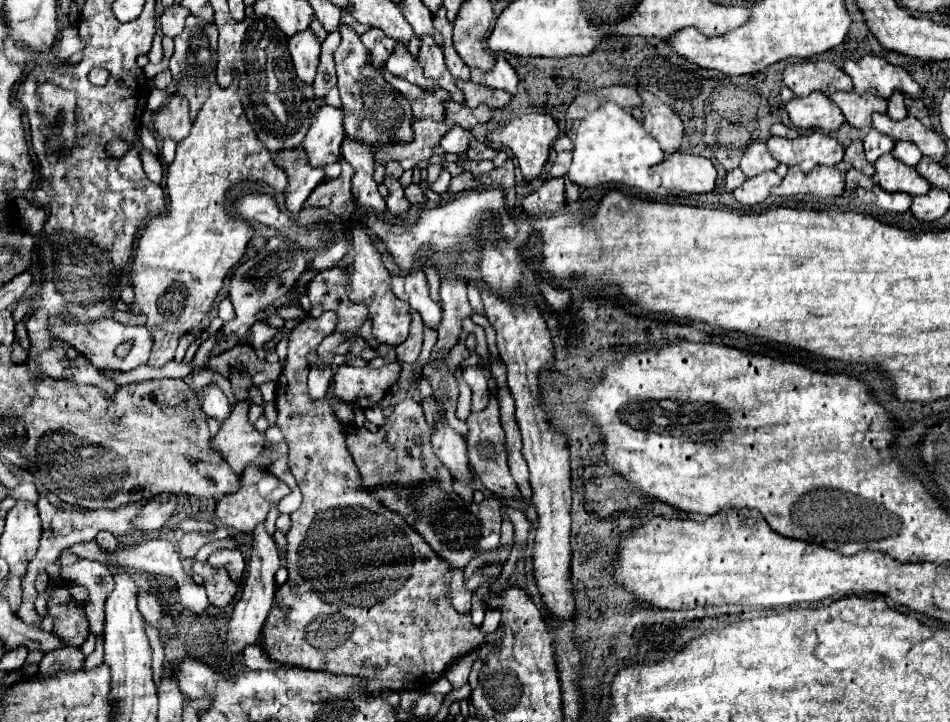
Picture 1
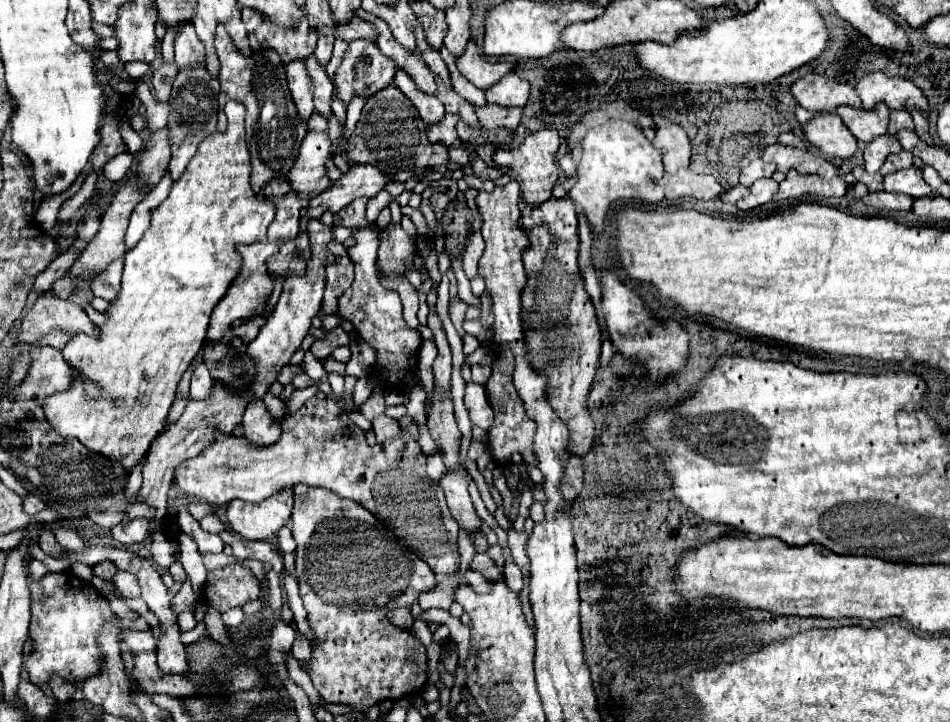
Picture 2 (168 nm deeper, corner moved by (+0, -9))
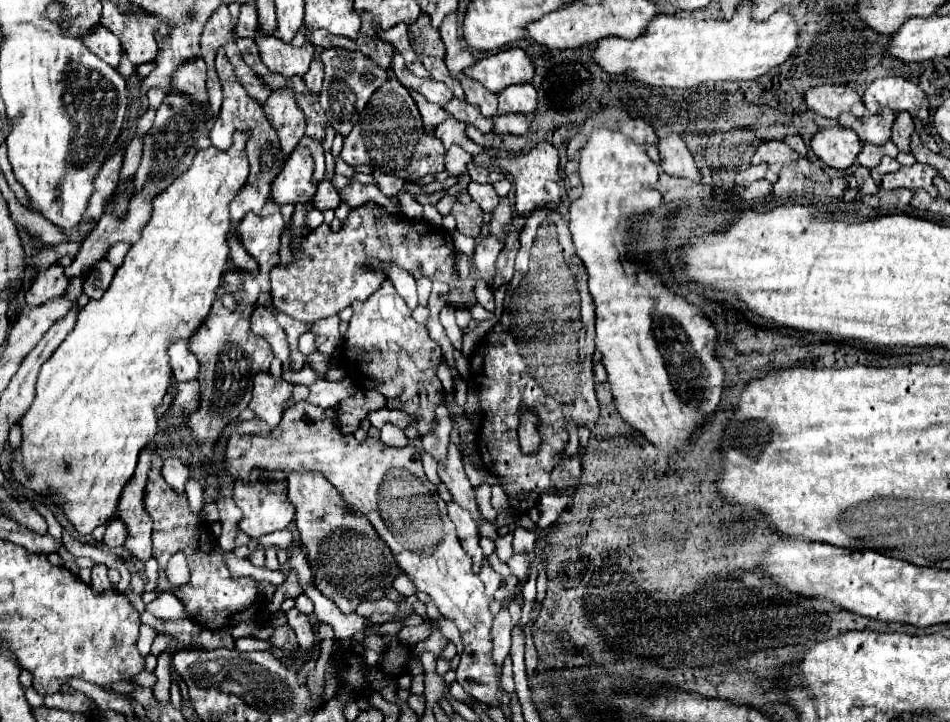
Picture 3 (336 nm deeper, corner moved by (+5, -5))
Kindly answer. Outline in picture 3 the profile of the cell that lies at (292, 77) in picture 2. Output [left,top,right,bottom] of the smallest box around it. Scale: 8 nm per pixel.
[265,87,305,155]

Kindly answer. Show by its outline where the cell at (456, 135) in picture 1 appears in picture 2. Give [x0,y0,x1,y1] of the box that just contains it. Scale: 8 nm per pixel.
[449,145,474,167]

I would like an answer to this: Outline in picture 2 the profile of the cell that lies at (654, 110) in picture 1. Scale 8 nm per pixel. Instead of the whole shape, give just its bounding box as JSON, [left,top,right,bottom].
[652,117,692,175]

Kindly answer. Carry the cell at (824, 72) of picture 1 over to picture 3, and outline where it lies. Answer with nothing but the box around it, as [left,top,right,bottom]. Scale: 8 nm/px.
[803,85,865,119]

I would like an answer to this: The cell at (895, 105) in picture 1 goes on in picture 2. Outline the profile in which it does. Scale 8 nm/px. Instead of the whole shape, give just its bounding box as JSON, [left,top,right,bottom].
[888,109,914,135]

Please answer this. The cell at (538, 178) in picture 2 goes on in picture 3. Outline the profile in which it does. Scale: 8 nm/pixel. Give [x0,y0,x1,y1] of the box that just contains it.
[495,141,565,215]

